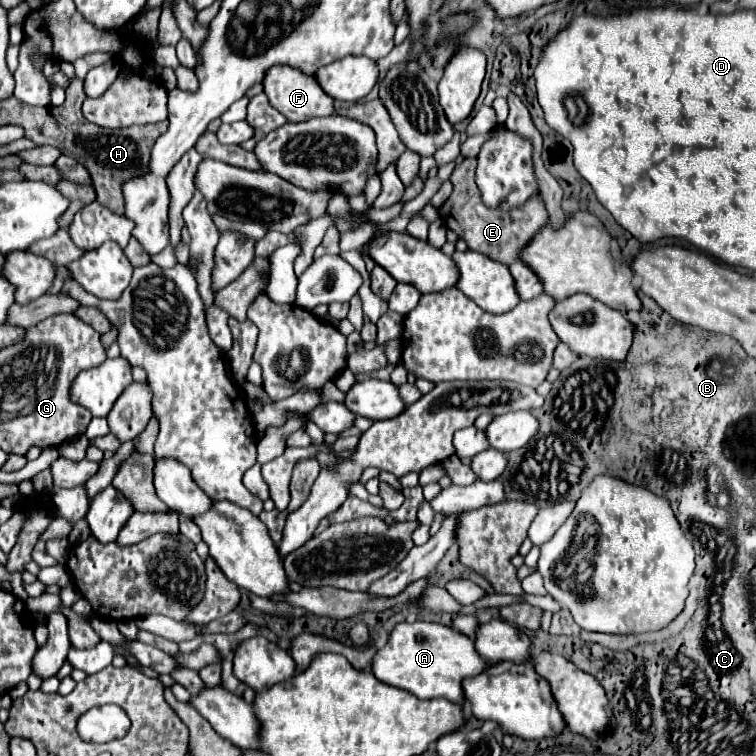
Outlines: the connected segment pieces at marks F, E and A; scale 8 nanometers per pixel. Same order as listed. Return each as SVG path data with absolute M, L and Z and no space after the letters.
M275 65L265 73L263 79L263 87L265 87L265 95L269 97L271 105L281 111L287 121L299 123L305 119L313 119L313 117L329 117L335 113L333 109L333 99L317 85L317 79L311 75L301 73L297 67L289 67L289 65Z
M465 159L461 165L455 167L455 171L451 175L453 193L439 209L441 219L443 219L445 227L449 227L451 231L455 231L459 235L459 239L467 241L471 251L485 253L491 259L511 265L513 261L519 261L521 249L525 249L525 245L529 245L529 241L533 241L533 237L541 231L543 223L547 223L547 219L549 219L547 209L545 209L541 197L533 197L533 201L529 201L525 209L513 209L507 213L485 207L481 201L477 183L475 183L475 167L477 167L477 159Z
M417 619L413 623L399 623L391 631L391 637L373 659L373 675L393 687L401 687L419 699L443 697L451 703L463 705L463 679L481 675L491 665L473 649L473 639L455 631L443 623L431 623Z

